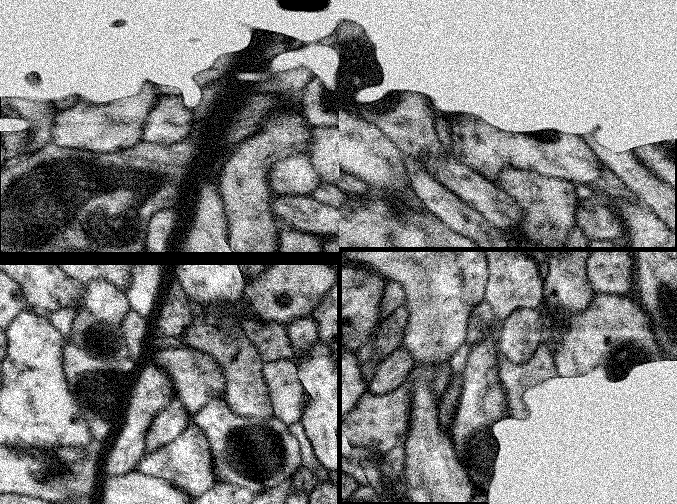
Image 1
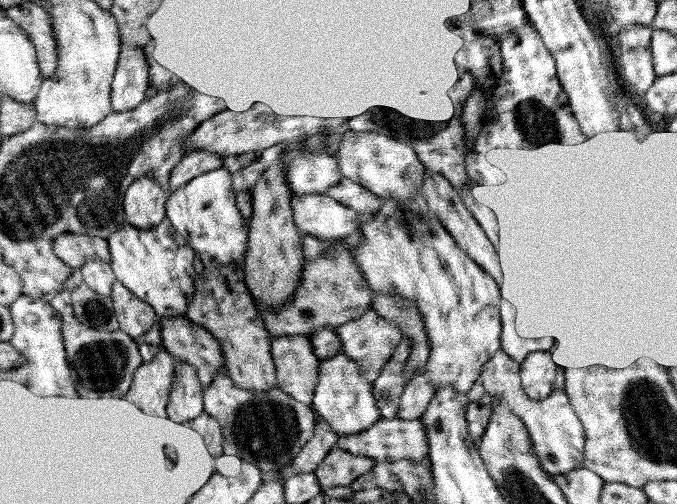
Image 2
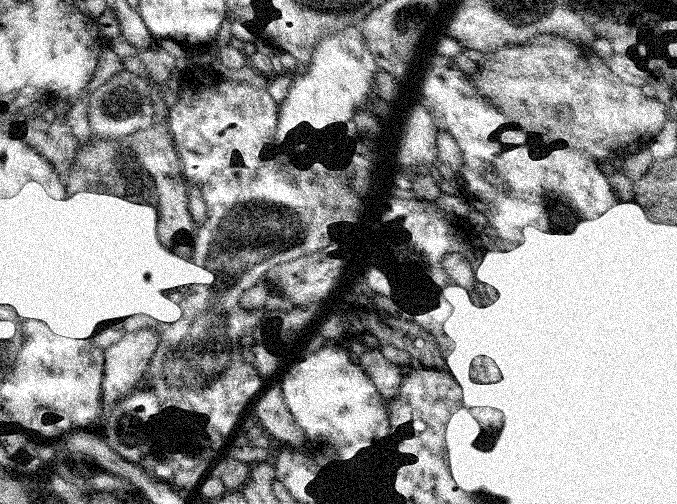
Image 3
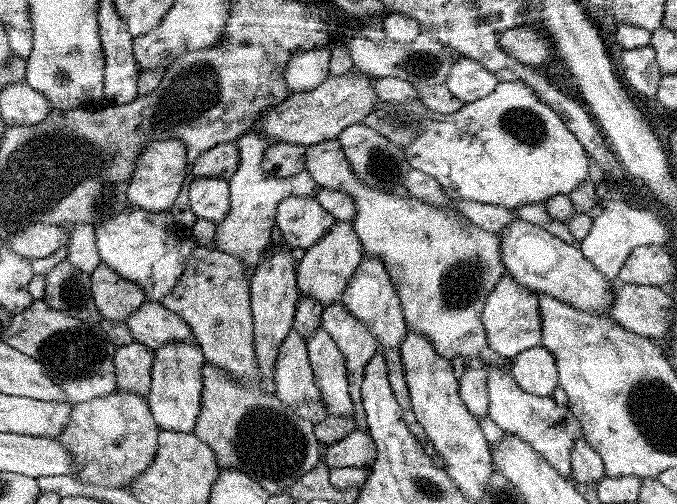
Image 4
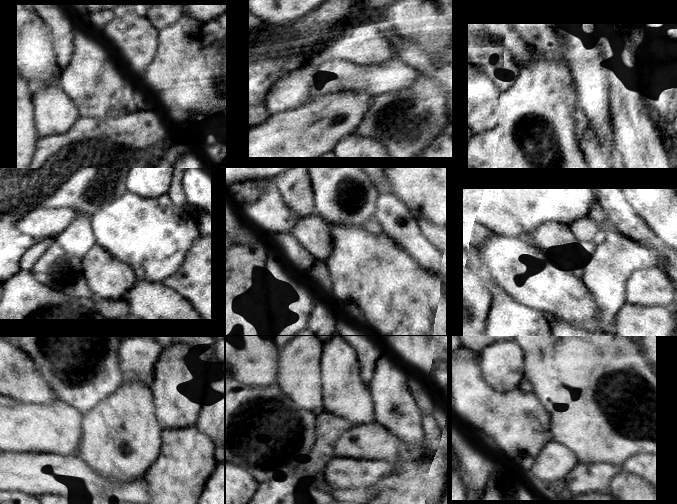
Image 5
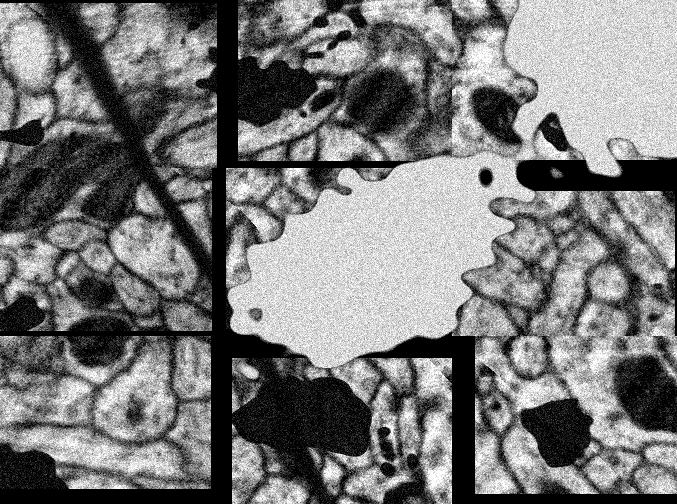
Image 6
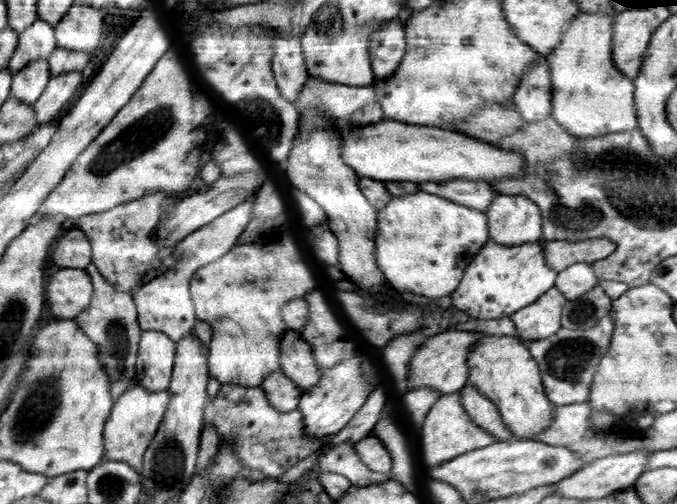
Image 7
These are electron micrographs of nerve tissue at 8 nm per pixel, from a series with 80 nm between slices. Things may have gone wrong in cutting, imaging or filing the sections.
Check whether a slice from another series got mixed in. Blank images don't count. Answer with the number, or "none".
3

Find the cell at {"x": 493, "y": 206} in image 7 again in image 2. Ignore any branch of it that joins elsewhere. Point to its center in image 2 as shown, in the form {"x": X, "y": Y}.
{"x": 146, "y": 202}

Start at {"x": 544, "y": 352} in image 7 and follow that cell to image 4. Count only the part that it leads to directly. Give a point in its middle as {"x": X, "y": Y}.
{"x": 78, "y": 355}

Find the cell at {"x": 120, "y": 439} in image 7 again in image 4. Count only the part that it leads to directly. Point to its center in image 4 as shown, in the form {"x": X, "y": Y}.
{"x": 550, "y": 429}

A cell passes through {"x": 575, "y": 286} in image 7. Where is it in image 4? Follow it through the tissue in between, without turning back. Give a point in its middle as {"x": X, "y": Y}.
{"x": 83, "y": 252}

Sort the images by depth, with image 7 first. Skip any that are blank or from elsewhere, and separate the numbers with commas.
7, 1, 2, 6, 5, 4

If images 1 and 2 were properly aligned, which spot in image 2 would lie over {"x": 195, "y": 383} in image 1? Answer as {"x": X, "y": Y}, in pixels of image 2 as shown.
{"x": 208, "y": 361}

